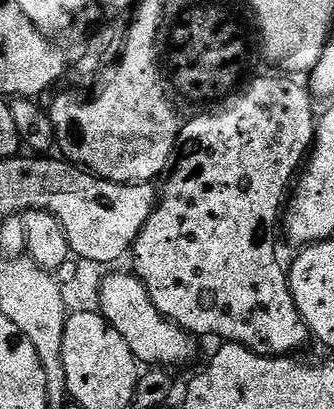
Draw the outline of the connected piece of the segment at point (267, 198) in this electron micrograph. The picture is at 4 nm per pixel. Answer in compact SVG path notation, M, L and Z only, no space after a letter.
M283 74L271 75L275 76L257 77L247 89L244 87L230 101L232 104L228 108L223 108L220 112L207 112L204 116L195 116L188 124L186 121L180 127L179 139L175 141L175 154L171 158L165 179L162 181L163 188L161 184L161 191L157 196L158 203L156 203L149 222L140 230L139 237L135 240L133 272L145 286L145 290L149 290L149 298L153 298L153 306L157 306L157 310L161 310L161 314L165 318L169 318L178 328L183 329L192 337L220 336L220 341L240 344L262 356L290 357L306 340L309 340L309 333L307 323L301 318L291 293L288 269L279 261L279 252L275 249L275 227L278 224L280 227L281 213L284 211L285 201L289 196L289 189L314 145L317 108L315 112L314 102L316 103L316 101L306 83L298 84L295 81L298 79L288 78Z

